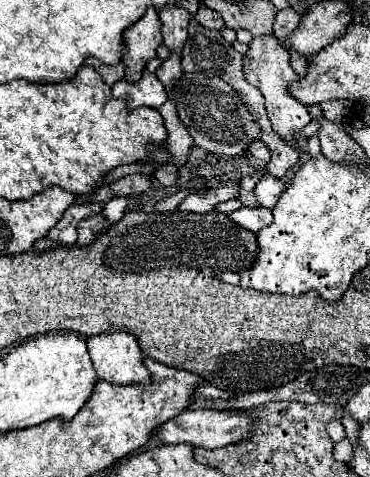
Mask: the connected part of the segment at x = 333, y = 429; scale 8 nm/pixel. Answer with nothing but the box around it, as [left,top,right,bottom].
[327,420,345,442]

